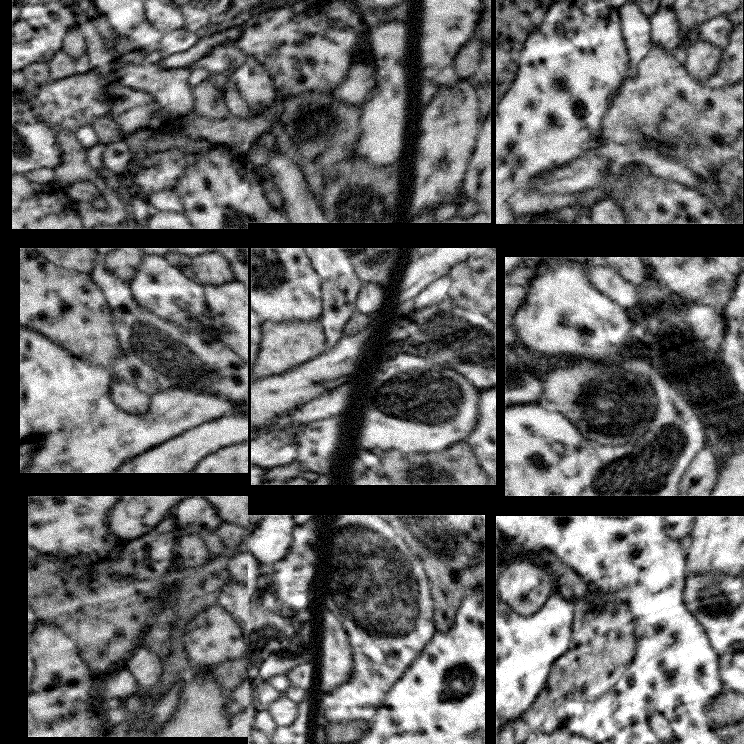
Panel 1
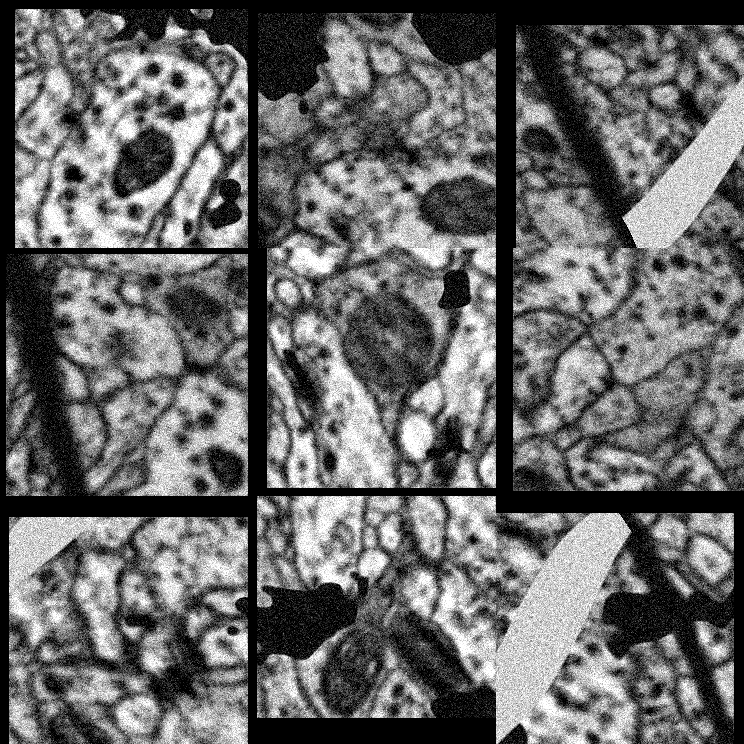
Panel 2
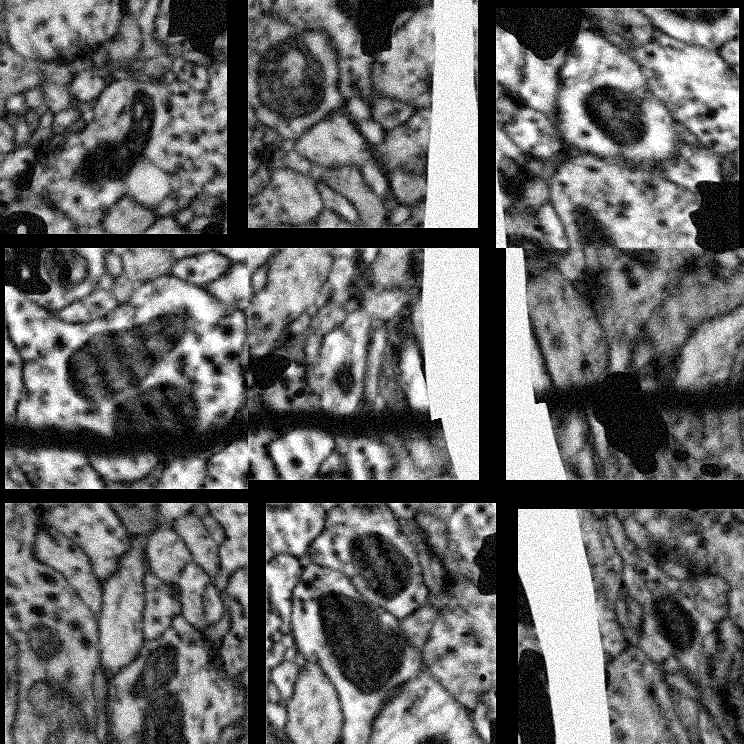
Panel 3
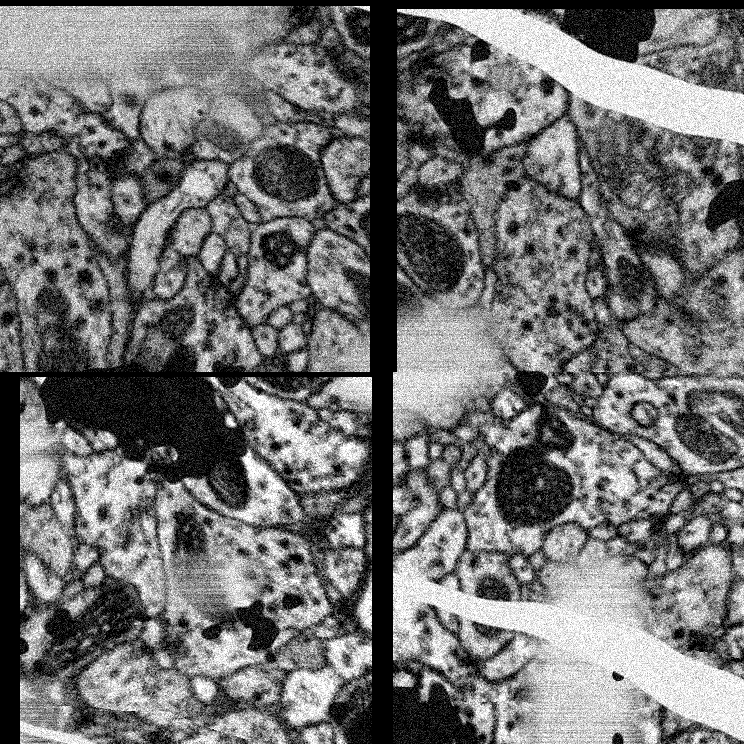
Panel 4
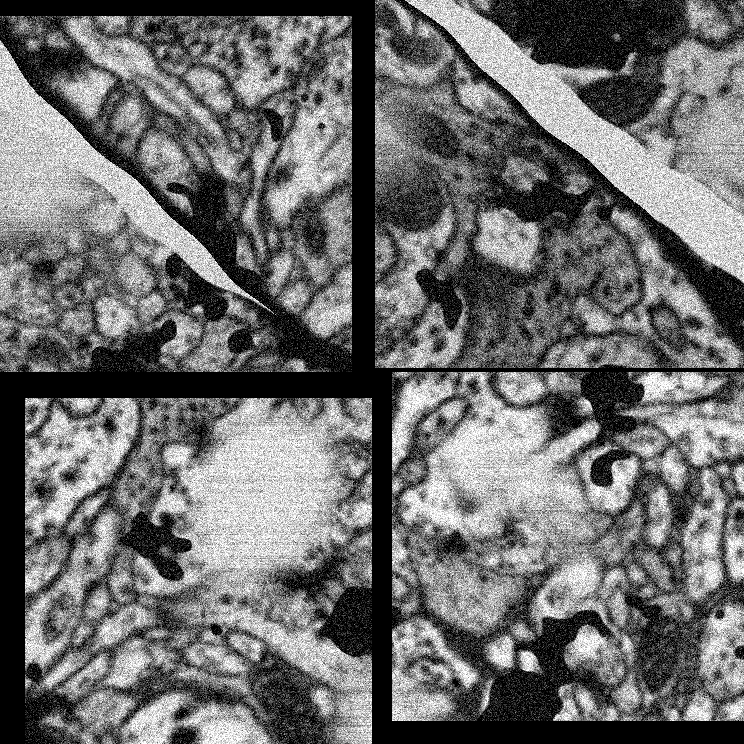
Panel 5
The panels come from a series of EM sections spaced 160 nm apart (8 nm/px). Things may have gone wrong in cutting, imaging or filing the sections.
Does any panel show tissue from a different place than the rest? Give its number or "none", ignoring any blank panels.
none

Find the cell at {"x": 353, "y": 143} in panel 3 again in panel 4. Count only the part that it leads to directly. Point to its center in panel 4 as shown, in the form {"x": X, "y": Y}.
{"x": 36, "y": 479}

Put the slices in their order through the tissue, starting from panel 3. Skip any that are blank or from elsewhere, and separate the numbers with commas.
3, 4, 2, 1, 5

